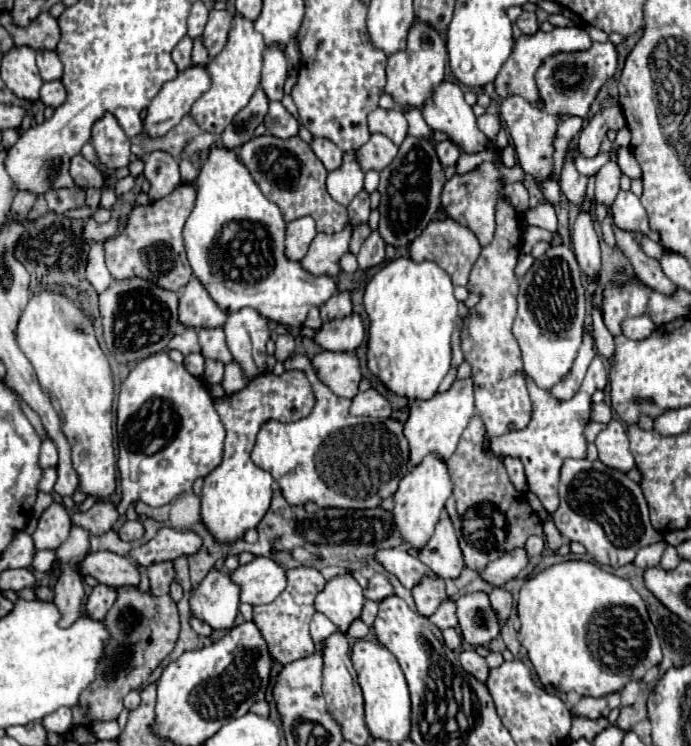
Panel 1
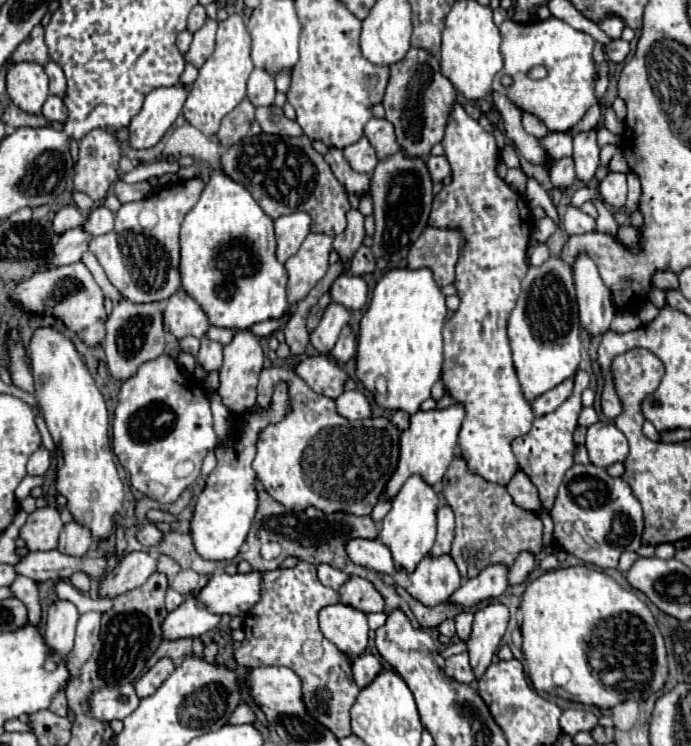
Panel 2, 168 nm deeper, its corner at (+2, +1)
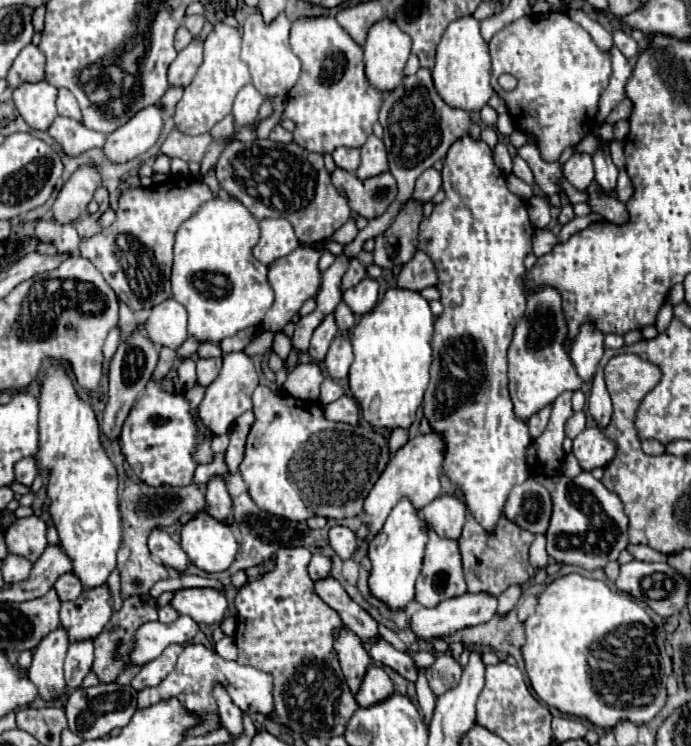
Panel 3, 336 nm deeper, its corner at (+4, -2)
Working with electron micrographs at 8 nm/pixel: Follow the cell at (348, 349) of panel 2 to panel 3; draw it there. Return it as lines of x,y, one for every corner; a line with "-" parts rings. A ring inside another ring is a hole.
338,334
338,336
332,340
330,350
328,350
326,358
324,358
324,364
326,364
328,374
330,374
334,380
346,378
352,360
354,360
354,354
352,354
350,338
348,338
346,334

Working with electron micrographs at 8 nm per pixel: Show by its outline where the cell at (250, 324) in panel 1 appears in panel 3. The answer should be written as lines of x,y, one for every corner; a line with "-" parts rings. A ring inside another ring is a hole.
232,352
224,356
224,366
218,374
218,378
206,388
206,394
198,406
198,416
202,424
212,432
212,434
228,434
234,420
244,414
246,410
252,410
252,392
258,386
258,374
254,370
252,360
244,352

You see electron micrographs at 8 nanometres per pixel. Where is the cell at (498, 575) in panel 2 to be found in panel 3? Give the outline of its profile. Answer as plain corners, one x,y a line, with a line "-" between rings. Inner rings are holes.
462,594
460,598
450,598
448,602
440,602
436,608
420,608
410,616
410,630
414,632
416,638
420,640
434,640
434,638
444,638
452,636
464,628
478,626
488,622
494,612
496,612
496,598
488,598
488,594

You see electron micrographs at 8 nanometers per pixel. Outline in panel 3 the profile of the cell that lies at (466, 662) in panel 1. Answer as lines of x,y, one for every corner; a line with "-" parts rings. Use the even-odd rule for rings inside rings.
440,654
434,660
434,664
426,670
428,684
436,696
454,688
460,682
460,674
462,674
462,668
450,654

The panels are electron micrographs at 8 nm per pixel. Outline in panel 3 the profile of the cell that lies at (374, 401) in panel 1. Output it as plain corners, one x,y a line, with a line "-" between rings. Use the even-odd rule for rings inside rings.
340,396
338,400
330,404
320,404
324,418
332,422
346,422
346,424
358,424
358,406
352,396

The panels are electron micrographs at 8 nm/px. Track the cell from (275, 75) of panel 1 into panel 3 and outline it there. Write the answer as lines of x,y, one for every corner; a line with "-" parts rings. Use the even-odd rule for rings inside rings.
244,86
244,90
240,90
240,94
234,100
234,108
232,108
232,116
234,116
234,124
236,126
246,126
250,122
256,120
260,104
262,104
264,96
252,86

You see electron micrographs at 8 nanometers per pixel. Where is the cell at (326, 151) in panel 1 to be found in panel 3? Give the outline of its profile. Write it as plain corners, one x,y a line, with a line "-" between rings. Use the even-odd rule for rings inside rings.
336,168
332,174
332,184
348,200
350,210
364,216
366,220
382,216
398,194
396,180
390,172
360,180
356,174

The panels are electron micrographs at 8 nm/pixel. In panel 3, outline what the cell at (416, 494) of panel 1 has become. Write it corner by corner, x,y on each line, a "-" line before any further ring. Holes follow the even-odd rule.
404,498
400,504
390,512
384,528
376,534
376,538
370,542
368,558
372,562
372,570
368,576
368,588
374,598
384,602
390,610
406,608
408,602
414,600
414,584
422,570
422,558
424,548
428,542
426,526
420,518
420,514
414,510
414,506

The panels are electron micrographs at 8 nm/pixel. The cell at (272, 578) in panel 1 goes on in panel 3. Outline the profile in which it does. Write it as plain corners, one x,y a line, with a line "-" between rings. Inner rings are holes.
182,588
174,590
170,606
184,616
190,616
194,622
202,624
220,624
226,614
226,598
220,590
212,588

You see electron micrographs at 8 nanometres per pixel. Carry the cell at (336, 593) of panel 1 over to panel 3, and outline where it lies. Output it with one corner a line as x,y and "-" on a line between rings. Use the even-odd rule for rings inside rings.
340,628
336,630
336,652
348,688
352,690
352,694
358,694
364,674
370,666
370,656
364,650
362,640
356,638
356,634
352,634
348,628

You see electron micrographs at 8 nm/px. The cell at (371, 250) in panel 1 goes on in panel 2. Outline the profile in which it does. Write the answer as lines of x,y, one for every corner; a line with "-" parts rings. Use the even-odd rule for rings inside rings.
362,245
352,257
350,273
352,275
364,275
364,273
374,273
374,269
376,269
376,257
374,257
370,247

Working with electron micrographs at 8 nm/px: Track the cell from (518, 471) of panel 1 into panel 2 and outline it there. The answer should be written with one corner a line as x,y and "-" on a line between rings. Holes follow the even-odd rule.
516,471
516,475
506,485
506,489
510,491
510,495
512,495
512,499
514,499
514,503
518,507
534,511
534,513
538,513
542,509
542,503
538,499
536,487
532,485
532,481
528,479
528,475
524,471

